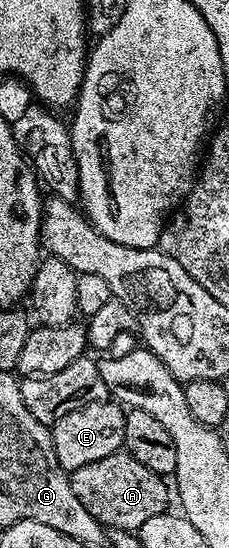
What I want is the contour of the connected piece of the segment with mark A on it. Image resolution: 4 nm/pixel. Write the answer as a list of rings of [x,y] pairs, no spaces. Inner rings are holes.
[[[119,452],[112,456],[104,456],[104,460],[96,460],[92,464],[84,464],[80,468],[69,471],[72,492],[76,492],[76,500],[102,526],[110,530],[129,530],[137,532],[144,520],[152,520],[152,516],[167,513],[166,506],[172,502],[172,490],[166,487],[167,479],[161,474],[144,468],[131,454]]]

